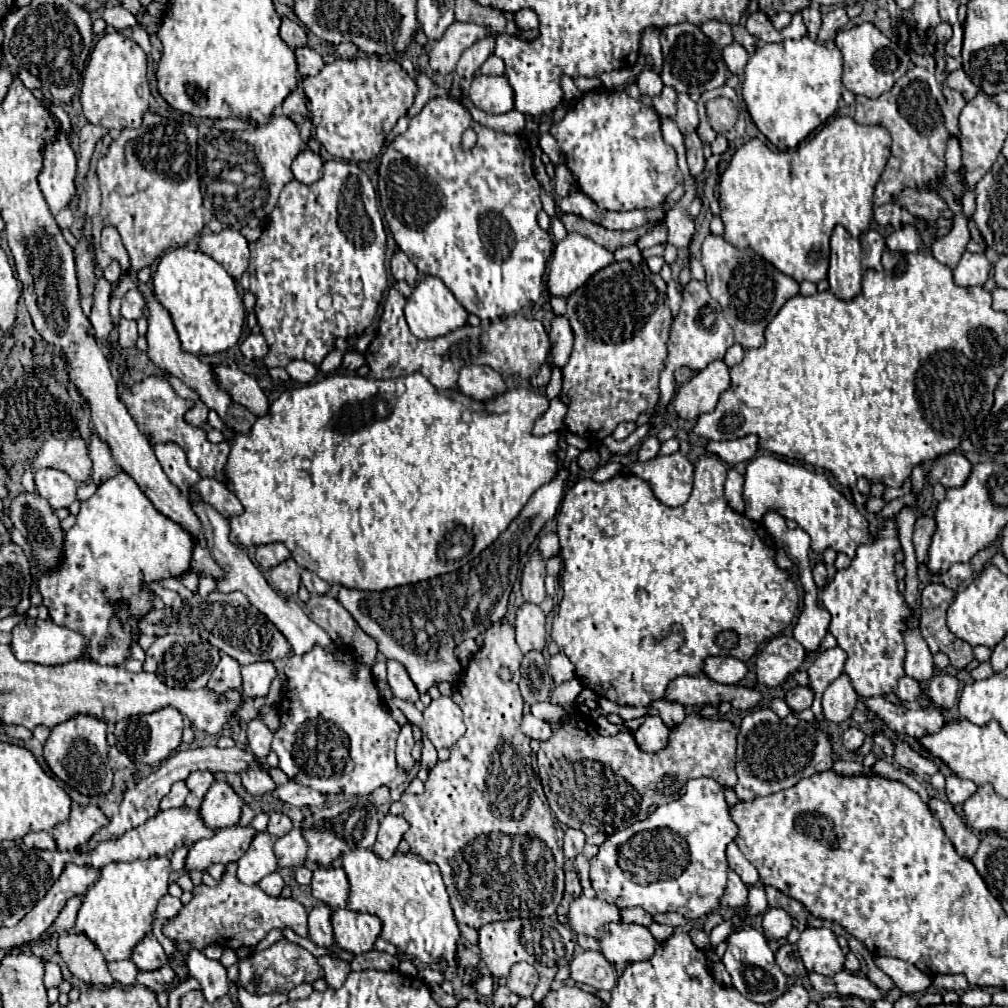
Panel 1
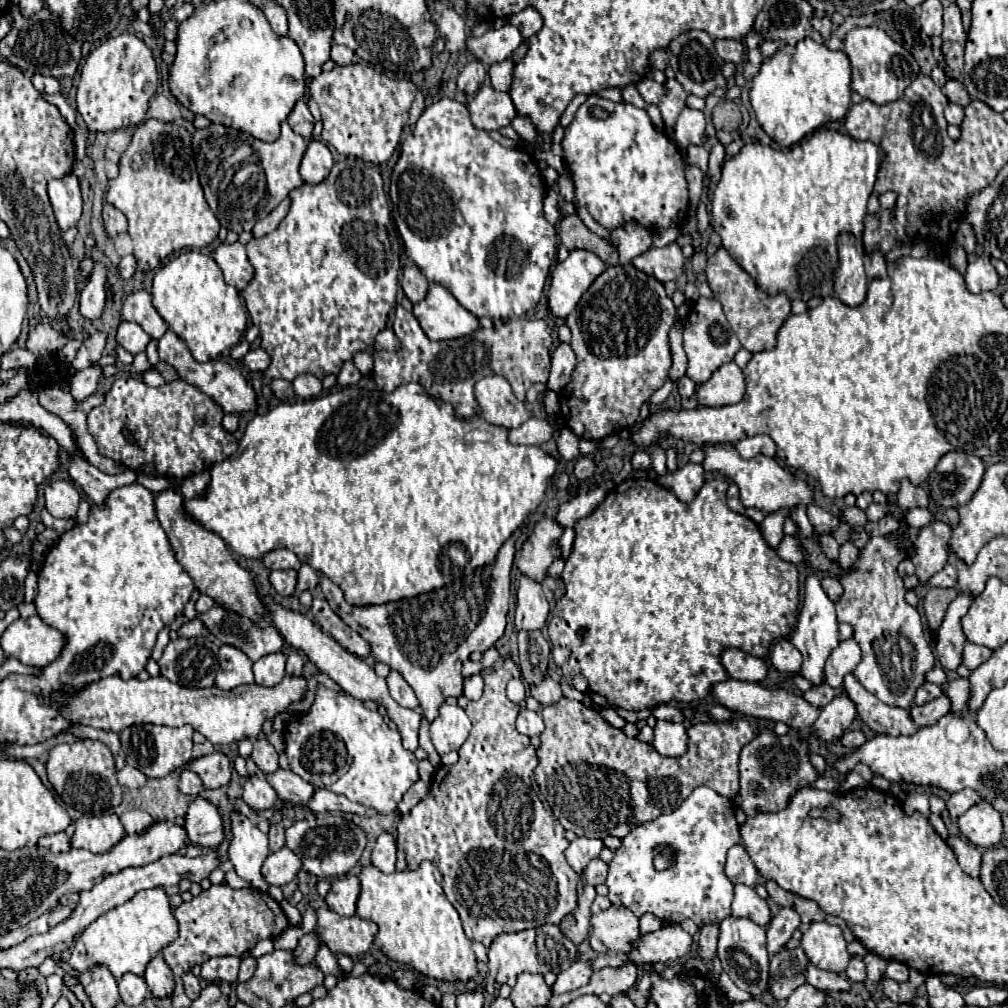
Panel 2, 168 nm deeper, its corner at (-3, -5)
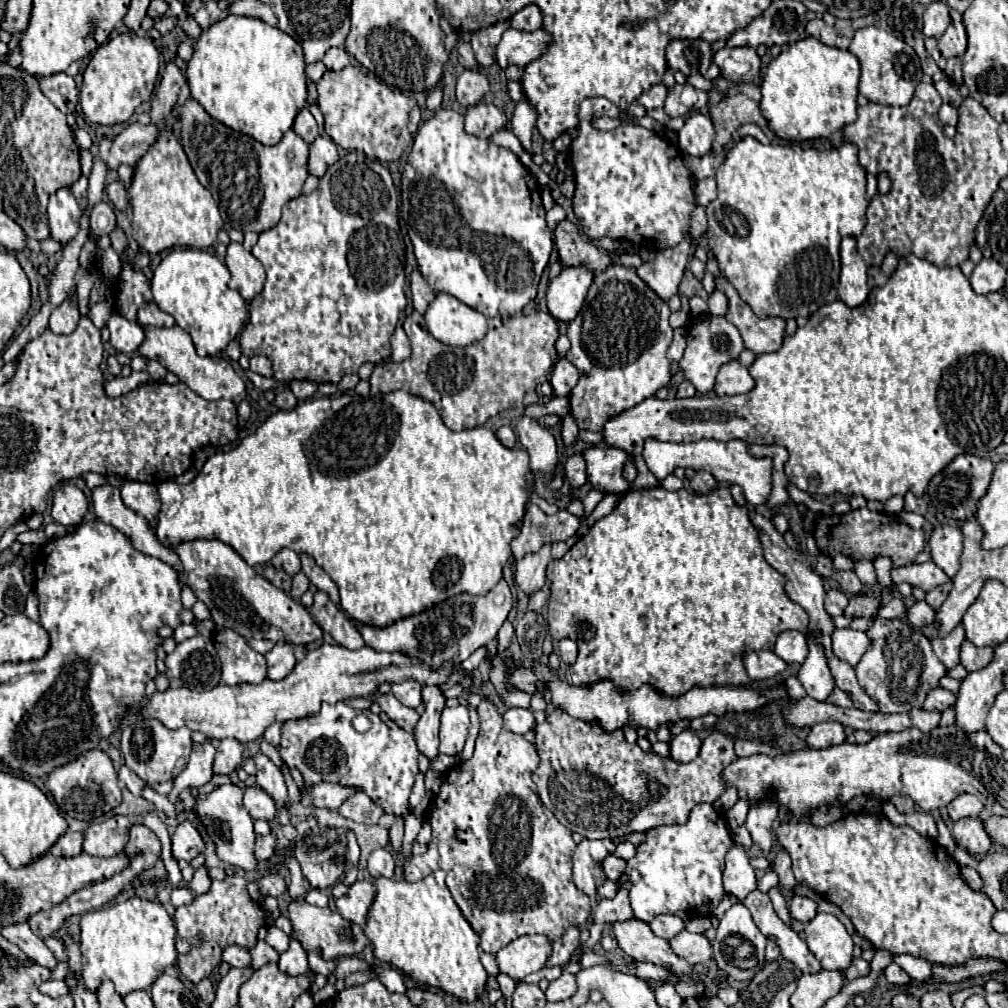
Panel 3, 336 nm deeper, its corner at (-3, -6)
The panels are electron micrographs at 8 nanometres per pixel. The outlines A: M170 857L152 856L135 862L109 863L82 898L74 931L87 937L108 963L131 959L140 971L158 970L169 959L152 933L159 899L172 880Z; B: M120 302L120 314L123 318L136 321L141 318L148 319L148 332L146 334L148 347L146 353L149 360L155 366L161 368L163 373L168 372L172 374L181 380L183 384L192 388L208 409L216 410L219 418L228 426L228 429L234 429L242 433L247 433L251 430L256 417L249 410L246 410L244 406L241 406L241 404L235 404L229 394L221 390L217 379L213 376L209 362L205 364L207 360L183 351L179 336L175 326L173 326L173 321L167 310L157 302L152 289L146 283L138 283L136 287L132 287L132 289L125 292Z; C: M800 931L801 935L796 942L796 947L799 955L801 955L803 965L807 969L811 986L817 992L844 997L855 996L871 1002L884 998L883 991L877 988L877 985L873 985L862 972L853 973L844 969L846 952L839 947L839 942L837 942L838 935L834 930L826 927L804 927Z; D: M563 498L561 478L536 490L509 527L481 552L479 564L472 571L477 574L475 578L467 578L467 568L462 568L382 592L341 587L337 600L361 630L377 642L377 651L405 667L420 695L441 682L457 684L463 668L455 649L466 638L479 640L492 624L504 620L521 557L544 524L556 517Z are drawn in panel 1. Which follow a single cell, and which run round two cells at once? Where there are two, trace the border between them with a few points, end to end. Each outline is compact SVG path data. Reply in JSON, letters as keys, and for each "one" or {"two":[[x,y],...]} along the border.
{"A":{"two":[[151,933],[147,934],[133,948],[130,955],[131,958]]},"B":{"two":[[137,285],[146,301],[148,318]]},"C":{"two":[[844,969],[832,975],[824,975],[817,971],[808,973]]},"D":"one"}

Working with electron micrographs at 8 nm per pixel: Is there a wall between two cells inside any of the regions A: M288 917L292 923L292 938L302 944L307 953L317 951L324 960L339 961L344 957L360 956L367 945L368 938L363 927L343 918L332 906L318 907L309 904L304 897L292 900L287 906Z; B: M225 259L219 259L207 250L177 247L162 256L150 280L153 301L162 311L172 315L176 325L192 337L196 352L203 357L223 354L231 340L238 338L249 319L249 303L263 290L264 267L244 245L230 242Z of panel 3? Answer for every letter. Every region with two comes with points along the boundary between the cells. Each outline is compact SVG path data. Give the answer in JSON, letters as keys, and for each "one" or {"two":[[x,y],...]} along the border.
{"A":"one","B":{"two":[[224,260],[230,272],[227,285],[231,289],[235,289],[248,303]]}}

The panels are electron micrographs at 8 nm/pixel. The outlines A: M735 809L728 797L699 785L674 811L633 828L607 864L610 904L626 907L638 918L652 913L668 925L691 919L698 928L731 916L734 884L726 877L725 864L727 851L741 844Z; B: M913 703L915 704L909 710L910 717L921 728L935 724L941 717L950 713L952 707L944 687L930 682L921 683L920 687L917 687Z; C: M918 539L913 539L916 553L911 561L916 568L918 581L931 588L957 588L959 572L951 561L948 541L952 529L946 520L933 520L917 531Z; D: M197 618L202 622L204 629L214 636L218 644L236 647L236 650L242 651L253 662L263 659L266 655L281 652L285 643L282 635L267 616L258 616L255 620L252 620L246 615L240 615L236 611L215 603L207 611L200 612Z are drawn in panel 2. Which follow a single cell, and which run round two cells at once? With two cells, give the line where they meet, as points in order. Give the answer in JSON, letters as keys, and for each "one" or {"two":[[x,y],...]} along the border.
{"A":"one","B":{"two":[[944,691],[923,704],[915,705]]},"C":{"two":[[950,561],[928,580],[928,585]]},"D":"one"}

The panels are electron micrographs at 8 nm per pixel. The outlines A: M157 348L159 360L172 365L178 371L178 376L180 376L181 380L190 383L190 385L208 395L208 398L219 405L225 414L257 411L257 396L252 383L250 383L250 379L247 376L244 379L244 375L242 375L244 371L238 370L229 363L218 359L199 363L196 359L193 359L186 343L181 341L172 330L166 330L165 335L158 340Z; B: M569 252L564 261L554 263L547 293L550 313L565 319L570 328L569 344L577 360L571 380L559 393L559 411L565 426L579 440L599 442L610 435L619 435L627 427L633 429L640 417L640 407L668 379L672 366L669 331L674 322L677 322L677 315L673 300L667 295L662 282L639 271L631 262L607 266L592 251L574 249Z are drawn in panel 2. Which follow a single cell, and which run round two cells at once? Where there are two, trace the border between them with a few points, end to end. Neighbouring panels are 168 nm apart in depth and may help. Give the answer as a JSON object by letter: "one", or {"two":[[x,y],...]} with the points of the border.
{"A":"one","B":{"two":[[607,266],[589,285],[565,318]]}}

